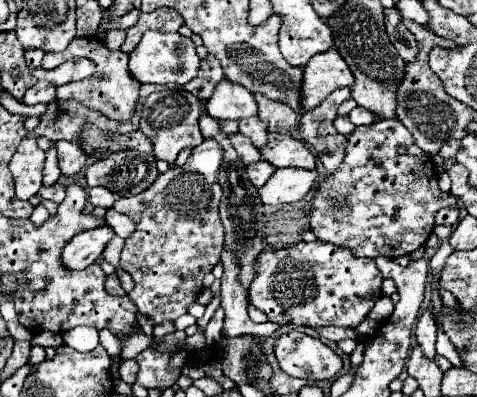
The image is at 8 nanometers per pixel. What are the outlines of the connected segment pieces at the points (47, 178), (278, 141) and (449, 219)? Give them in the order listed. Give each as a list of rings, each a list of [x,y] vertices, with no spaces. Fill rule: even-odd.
[[[51,142],[51,146],[45,150],[45,166],[43,166],[43,184],[55,184],[57,178],[61,176],[61,170],[57,166],[57,150],[55,150],[55,142]]]
[[[269,132],[269,142],[261,150],[263,160],[273,164],[275,168],[303,168],[303,170],[315,170],[315,154],[307,148],[303,140],[297,140],[289,134]]]
[[[443,208],[441,212],[437,212],[435,216],[435,222],[437,224],[449,224],[449,226],[455,226],[459,220],[459,208],[451,210],[451,208]]]

